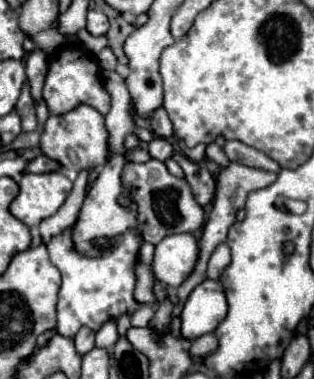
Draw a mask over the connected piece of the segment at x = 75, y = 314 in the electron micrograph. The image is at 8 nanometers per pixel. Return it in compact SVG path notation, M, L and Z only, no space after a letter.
M73 228L63 230L53 236L45 246L51 262L59 268L63 276L63 284L59 290L57 304L57 332L61 336L73 338L81 326L97 332L105 322L117 320L121 314L131 316L141 304L135 300L135 264L139 260L139 248L143 244L143 236L139 230L131 228L125 234L113 238L99 238L95 246L101 250L101 256L85 256L79 254L73 246Z

